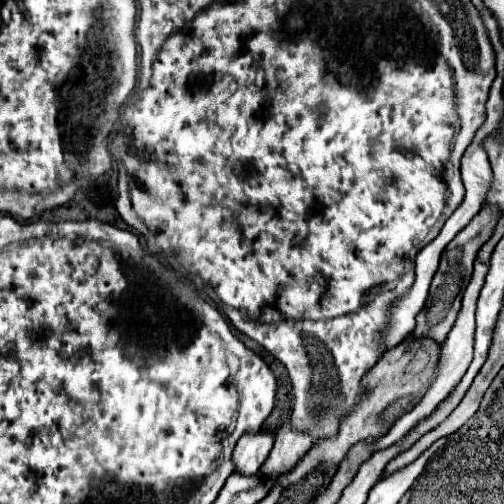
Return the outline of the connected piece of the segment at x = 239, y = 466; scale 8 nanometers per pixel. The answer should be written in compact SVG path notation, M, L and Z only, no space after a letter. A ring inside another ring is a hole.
M259 431L259 433L245 433L233 451L233 461L235 461L235 471L243 475L253 475L261 469L265 459L269 457L269 451L275 443L275 437L269 431Z

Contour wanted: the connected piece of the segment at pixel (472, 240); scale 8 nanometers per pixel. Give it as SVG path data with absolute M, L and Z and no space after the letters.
M483 207L475 215L475 221L471 221L457 235L457 239L445 247L445 251L441 255L439 269L437 269L437 273L433 277L433 283L431 283L431 289L429 289L427 303L425 303L423 311L417 315L417 327L413 329L413 333L409 337L413 337L413 339L415 337L429 337L439 345L445 341L445 337L451 331L451 327L455 323L455 317L457 317L457 313L461 309L461 297L463 297L463 291L465 291L465 287L467 287L467 283L471 279L471 273L473 273L475 253L485 243L485 239L491 235L491 229L497 223L497 219L499 219L499 215L491 207Z

